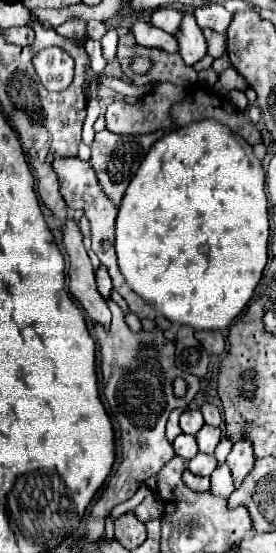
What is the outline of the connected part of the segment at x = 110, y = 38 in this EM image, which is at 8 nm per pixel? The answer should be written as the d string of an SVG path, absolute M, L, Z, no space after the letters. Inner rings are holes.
M110 28L100 42L102 42L102 56L106 58L106 62L112 62L116 58L116 42L118 42L116 30Z

